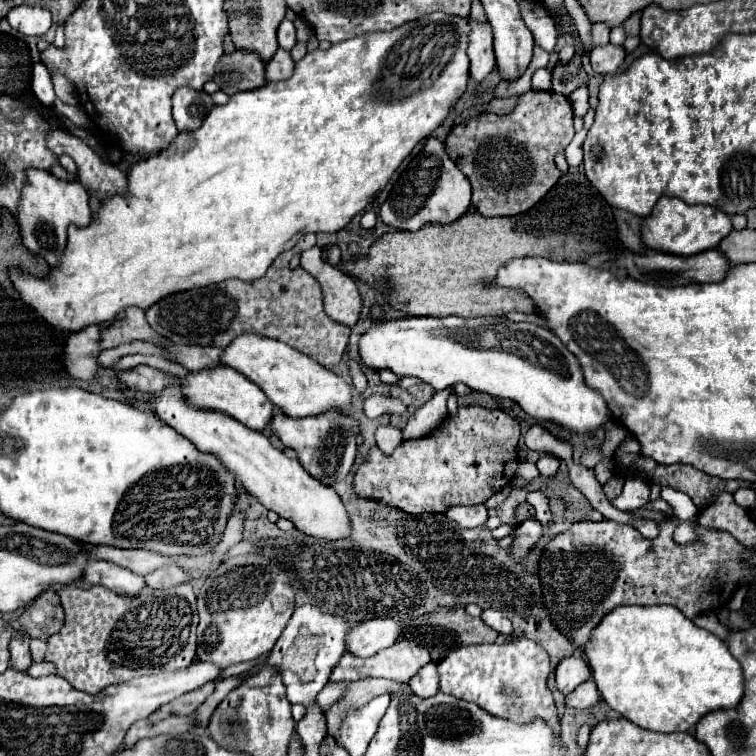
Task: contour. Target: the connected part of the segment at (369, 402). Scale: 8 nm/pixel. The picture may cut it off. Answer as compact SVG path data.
M374 393L366 399L364 403L364 413L370 419L380 417L382 413L390 413L390 415L404 415L406 413L406 405L400 399L394 399L390 395L380 395Z

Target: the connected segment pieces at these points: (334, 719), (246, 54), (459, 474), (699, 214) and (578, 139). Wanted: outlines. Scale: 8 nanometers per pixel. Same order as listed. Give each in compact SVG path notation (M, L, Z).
M366 677L366 679L358 679L352 681L344 695L326 711L326 723L328 723L328 735L336 739L336 733L340 731L340 721L344 721L344 713L348 713L348 709L358 709L360 705L366 705L370 699L382 695L382 693L394 693L398 689L406 689L408 683L396 683L390 679L374 679L374 677Z
M234 49L232 53L224 53L216 63L214 81L226 95L258 89L266 83L264 61L254 51Z
M480 405L458 407L458 413L448 415L432 435L402 441L390 457L382 455L378 447L372 447L368 461L356 469L352 485L358 497L380 501L410 515L442 513L446 503L486 503L486 499L514 479L518 439L520 425L512 415Z
M660 197L652 213L642 219L642 243L650 249L674 253L674 255L694 255L706 249L716 249L720 241L732 231L730 217L720 209L706 205L688 205L676 197Z
M586 129L578 131L572 139L572 143L566 147L566 159L568 159L570 167L578 167L582 163L582 143L586 139L586 133L588 133Z

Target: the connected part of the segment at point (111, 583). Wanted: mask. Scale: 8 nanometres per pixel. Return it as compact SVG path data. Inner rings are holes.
M98 559L88 561L88 565L84 567L82 581L90 585L104 585L118 595L138 595L146 587L144 577L124 567L112 565L108 561L98 561Z

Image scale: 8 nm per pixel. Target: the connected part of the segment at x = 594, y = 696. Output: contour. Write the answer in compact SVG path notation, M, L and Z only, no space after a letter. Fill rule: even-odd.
M584 681L580 683L580 687L576 687L568 697L566 697L566 707L572 709L588 709L592 705L596 705L600 699L600 693L596 689L594 681Z

